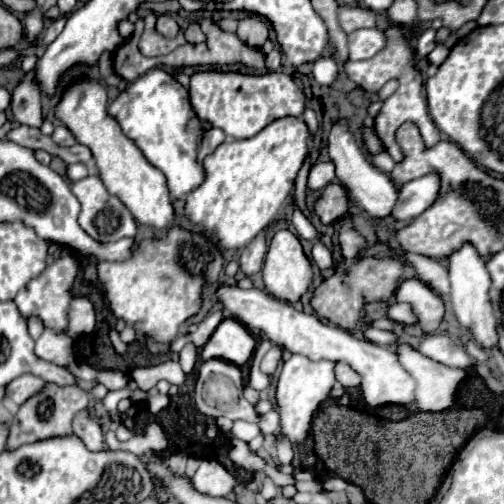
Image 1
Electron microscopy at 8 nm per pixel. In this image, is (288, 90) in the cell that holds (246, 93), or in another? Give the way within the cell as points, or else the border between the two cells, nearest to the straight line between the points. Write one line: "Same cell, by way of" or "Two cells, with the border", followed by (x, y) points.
Same cell, by way of (256, 86), (270, 82), (278, 93)

